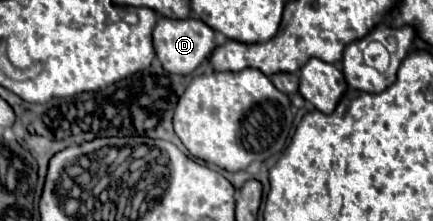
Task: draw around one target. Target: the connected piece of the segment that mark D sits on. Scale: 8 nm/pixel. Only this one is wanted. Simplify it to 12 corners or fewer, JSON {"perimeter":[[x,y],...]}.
{"perimeter":[[159,17],[157,59],[189,75],[213,51],[213,29],[199,19]]}

